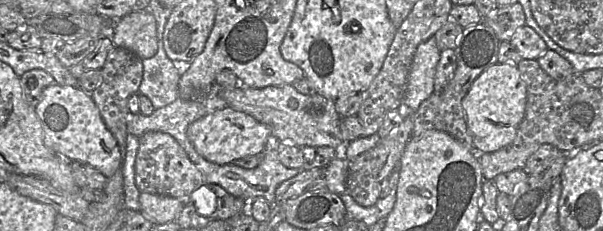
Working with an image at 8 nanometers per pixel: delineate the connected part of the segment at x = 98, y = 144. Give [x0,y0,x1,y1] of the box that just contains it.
[35,83,122,178]

